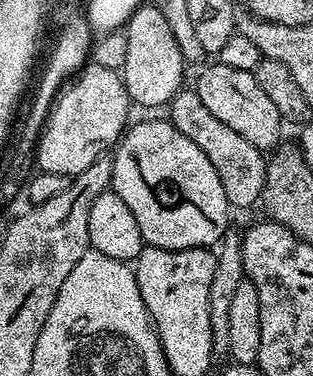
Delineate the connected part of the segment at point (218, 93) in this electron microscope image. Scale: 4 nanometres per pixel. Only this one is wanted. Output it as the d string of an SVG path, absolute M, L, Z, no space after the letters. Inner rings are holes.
M220 63L210 64L201 71L195 92L199 95L199 99L203 99L203 107L207 107L207 111L211 111L211 115L215 115L219 123L227 123L231 131L243 135L243 139L247 139L247 143L251 143L255 148L262 151L272 150L273 121L275 122L273 104L260 89L252 72L236 70Z

